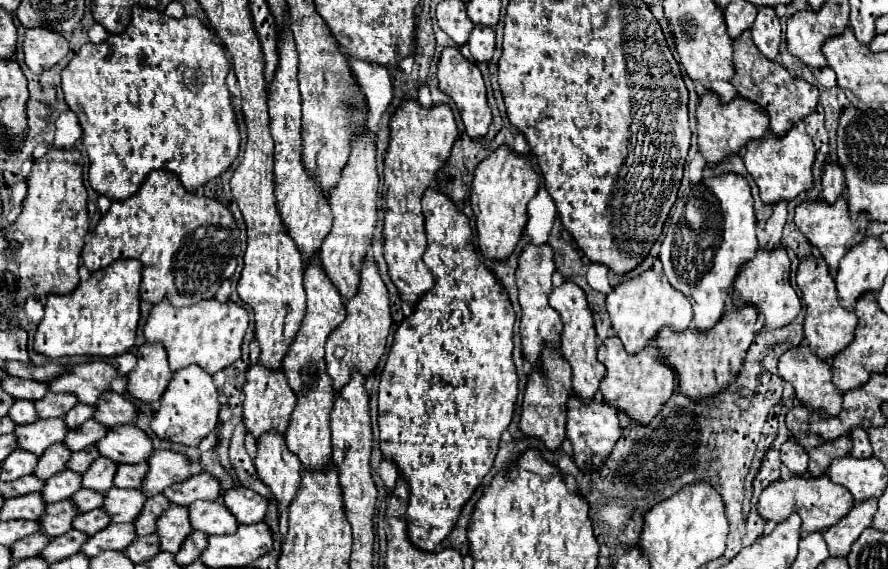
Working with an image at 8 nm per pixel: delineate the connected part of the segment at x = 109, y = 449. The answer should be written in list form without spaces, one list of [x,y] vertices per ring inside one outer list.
[[[134,424],[108,428],[108,434],[96,442],[98,452],[116,464],[136,464],[152,454],[150,438]]]

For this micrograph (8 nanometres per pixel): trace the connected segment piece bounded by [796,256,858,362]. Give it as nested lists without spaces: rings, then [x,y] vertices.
[[[814,256],[804,258],[798,266],[798,272],[796,272],[796,284],[802,292],[802,300],[804,300],[804,306],[806,306],[804,336],[808,340],[808,346],[818,358],[828,362],[852,342],[858,318],[856,318],[856,314],[852,314],[852,312],[848,312],[840,306],[838,296],[836,296],[834,280],[832,280],[832,276],[828,272],[828,266],[822,258],[814,258]]]

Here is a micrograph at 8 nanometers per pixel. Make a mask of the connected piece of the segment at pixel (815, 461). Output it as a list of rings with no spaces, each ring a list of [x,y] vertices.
[[[842,436],[842,438],[838,438],[838,440],[824,442],[822,446],[808,450],[808,456],[810,456],[808,474],[814,476],[814,478],[826,474],[828,466],[832,464],[832,460],[834,460],[834,458],[840,458],[840,456],[844,456],[844,454],[850,454],[850,450],[852,450],[852,440],[850,440],[850,436]]]

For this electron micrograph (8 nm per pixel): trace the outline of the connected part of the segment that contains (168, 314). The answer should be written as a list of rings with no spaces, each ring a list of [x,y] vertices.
[[[164,300],[152,308],[148,322],[144,326],[144,336],[146,336],[146,342],[158,342],[166,348],[168,364],[170,364],[172,372],[178,372],[180,368],[190,366],[190,364],[198,364],[200,368],[204,368],[204,372],[208,372],[212,376],[218,370],[232,366],[240,358],[240,346],[242,346],[246,328],[248,328],[248,312],[234,302],[220,304],[218,300],[204,300],[204,302],[198,302],[196,306],[174,308],[168,300]]]

